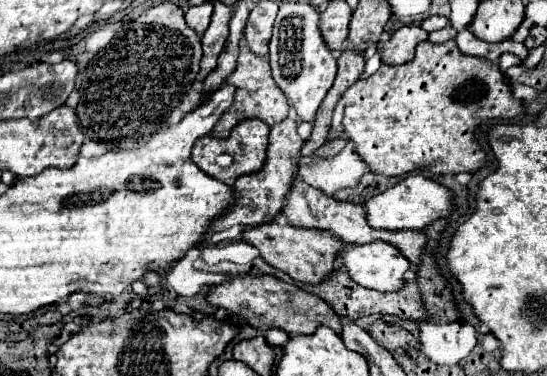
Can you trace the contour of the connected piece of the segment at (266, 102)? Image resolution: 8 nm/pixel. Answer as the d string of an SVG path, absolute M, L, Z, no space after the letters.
M244 36L240 38L240 54L238 54L238 60L236 60L236 68L230 76L224 78L222 86L226 86L226 84L236 88L236 96L234 96L234 104L220 116L220 120L212 128L210 134L214 134L214 138L228 138L230 132L240 122L250 120L250 118L258 118L258 120L266 122L268 126L274 126L276 122L282 122L288 116L290 104L286 102L286 96L282 94L282 90L278 90L276 82L272 80L268 58L266 56L256 56L254 52L250 52Z

